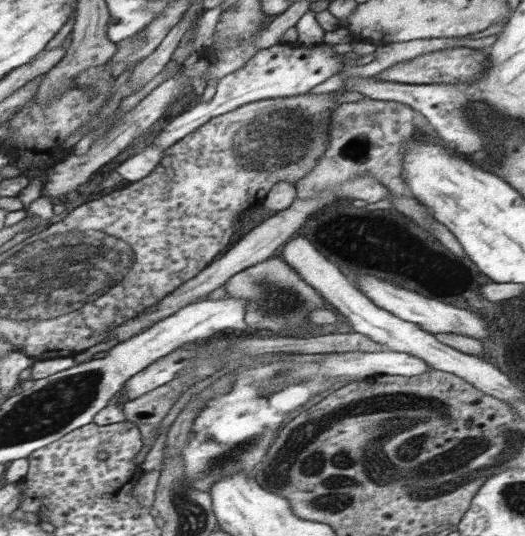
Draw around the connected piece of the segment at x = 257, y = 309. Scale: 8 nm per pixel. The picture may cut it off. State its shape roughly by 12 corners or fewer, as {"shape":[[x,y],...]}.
{"shape":[[279,254],[225,283],[249,327],[312,325],[325,299]]}

